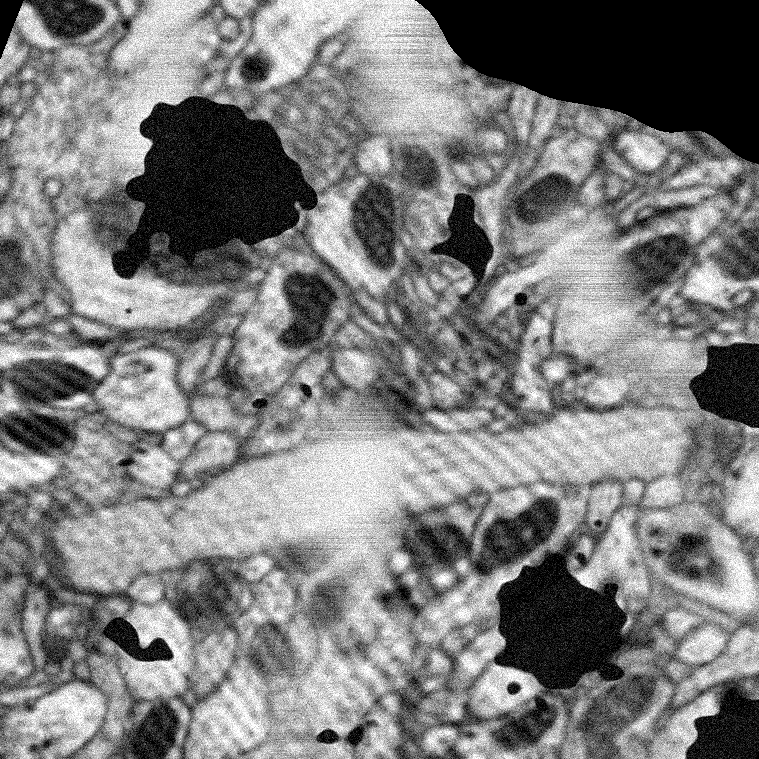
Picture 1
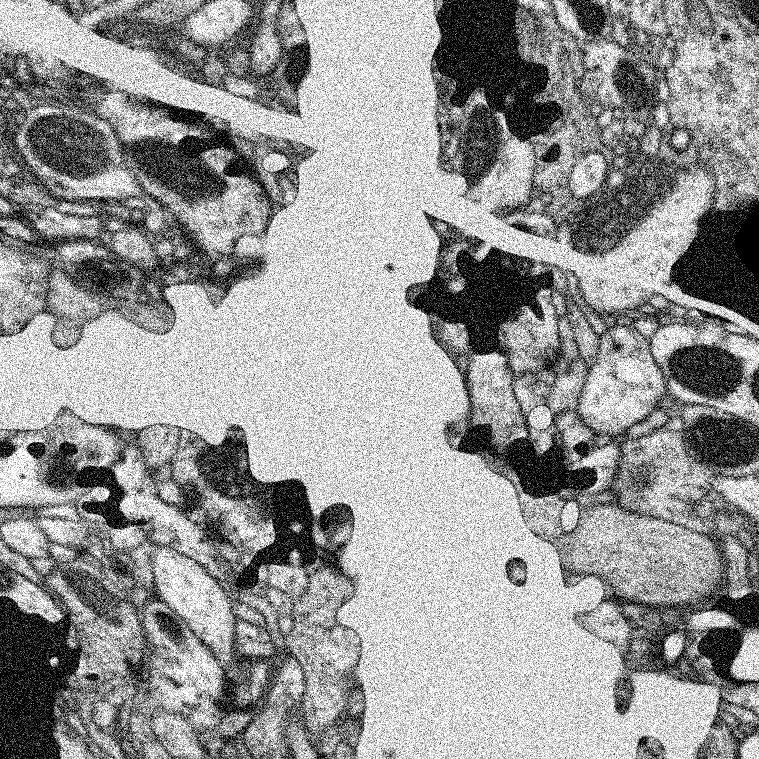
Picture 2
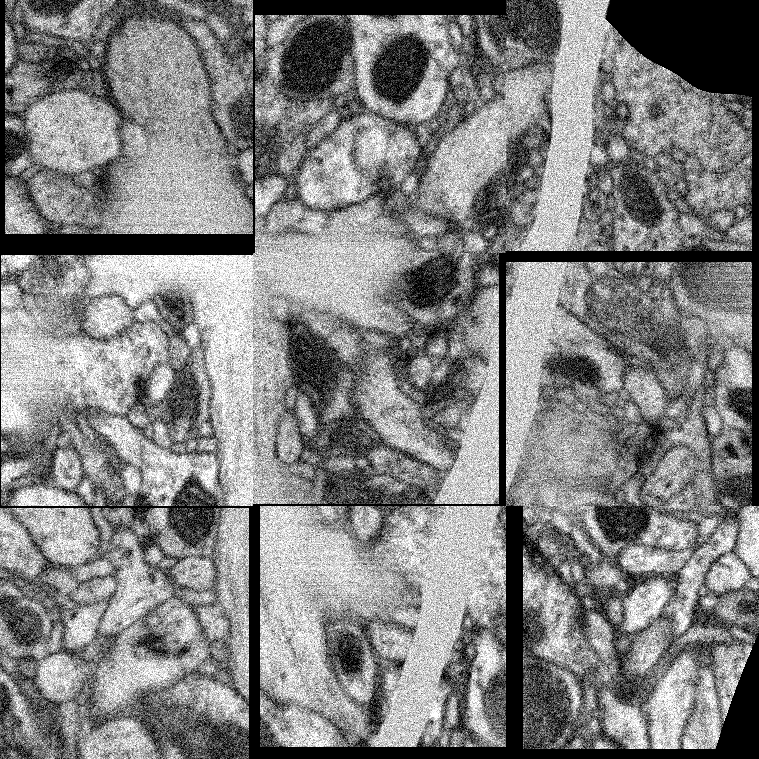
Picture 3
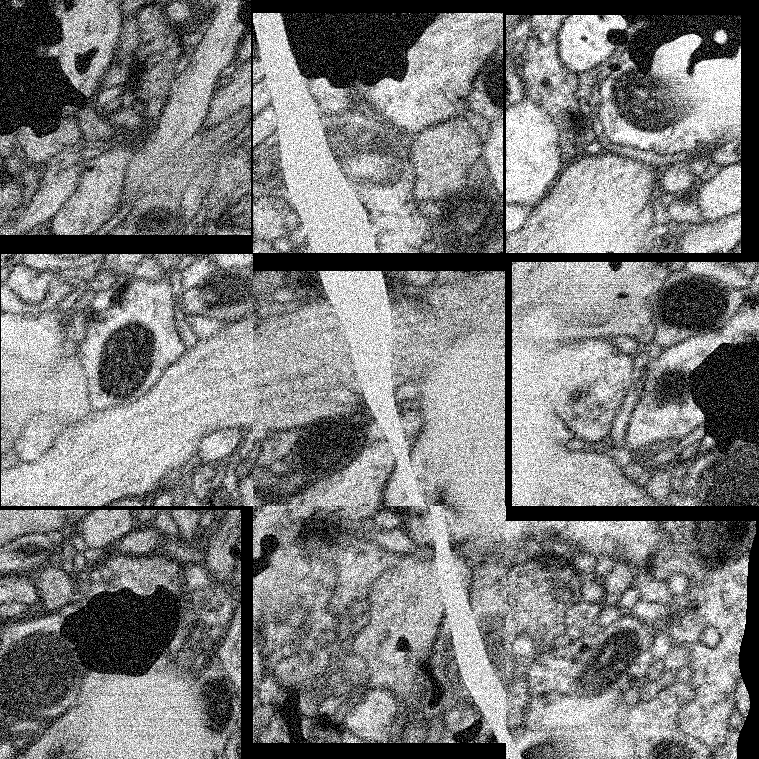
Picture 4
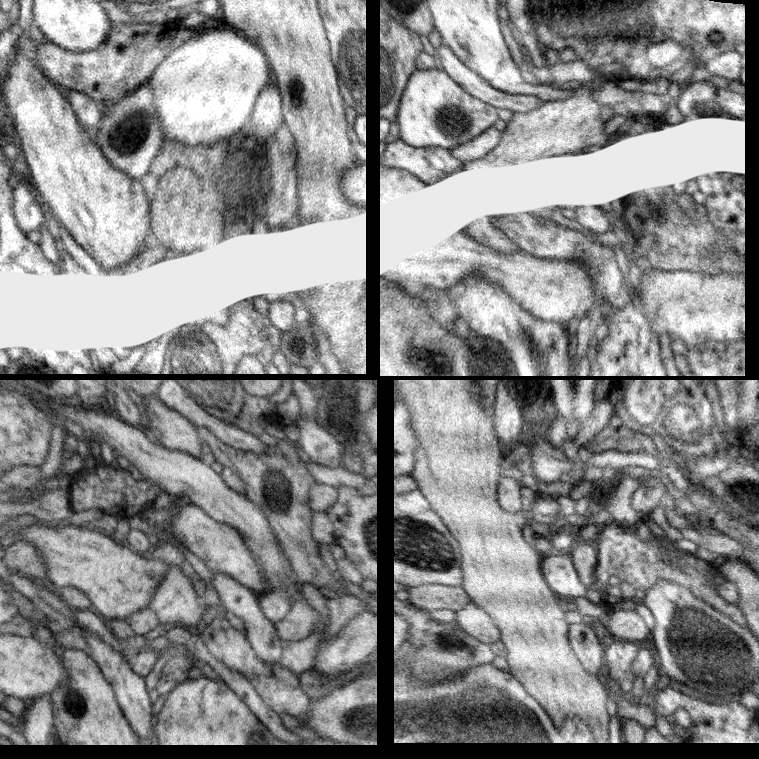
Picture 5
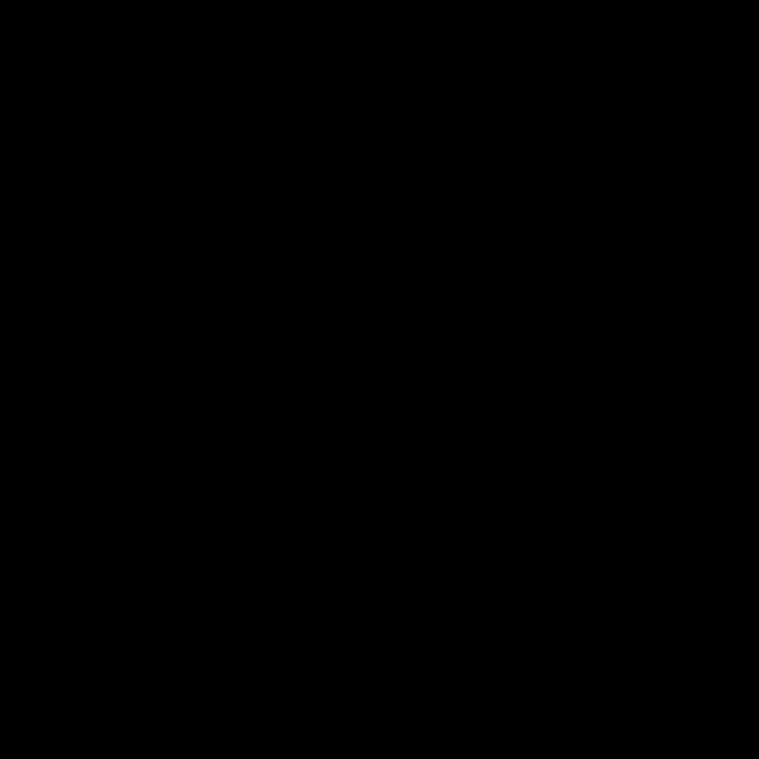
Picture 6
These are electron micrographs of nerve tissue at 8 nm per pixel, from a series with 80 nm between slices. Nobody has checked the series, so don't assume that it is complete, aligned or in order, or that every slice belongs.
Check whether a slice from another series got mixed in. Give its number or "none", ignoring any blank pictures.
none

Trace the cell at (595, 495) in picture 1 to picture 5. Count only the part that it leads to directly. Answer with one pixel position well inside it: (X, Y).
(441, 596)

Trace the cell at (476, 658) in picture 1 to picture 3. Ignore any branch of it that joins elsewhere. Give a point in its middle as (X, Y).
(141, 589)

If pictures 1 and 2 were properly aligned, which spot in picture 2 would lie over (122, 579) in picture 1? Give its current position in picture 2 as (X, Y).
(626, 584)

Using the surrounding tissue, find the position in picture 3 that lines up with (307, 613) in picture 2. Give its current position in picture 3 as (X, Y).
(99, 416)

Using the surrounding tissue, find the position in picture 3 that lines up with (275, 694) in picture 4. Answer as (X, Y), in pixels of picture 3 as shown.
(614, 483)

